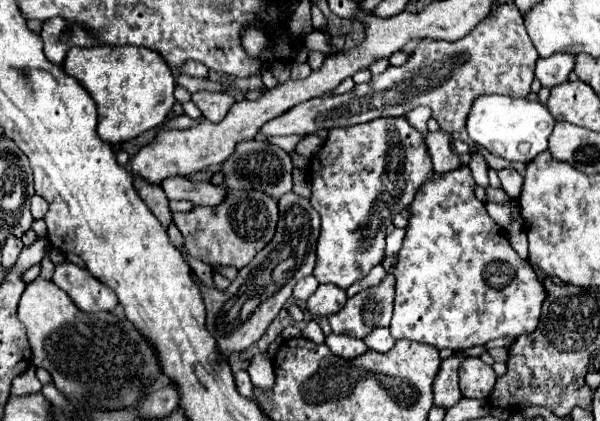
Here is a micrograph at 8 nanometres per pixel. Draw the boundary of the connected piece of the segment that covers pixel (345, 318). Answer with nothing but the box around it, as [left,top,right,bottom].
[328,274,394,338]

